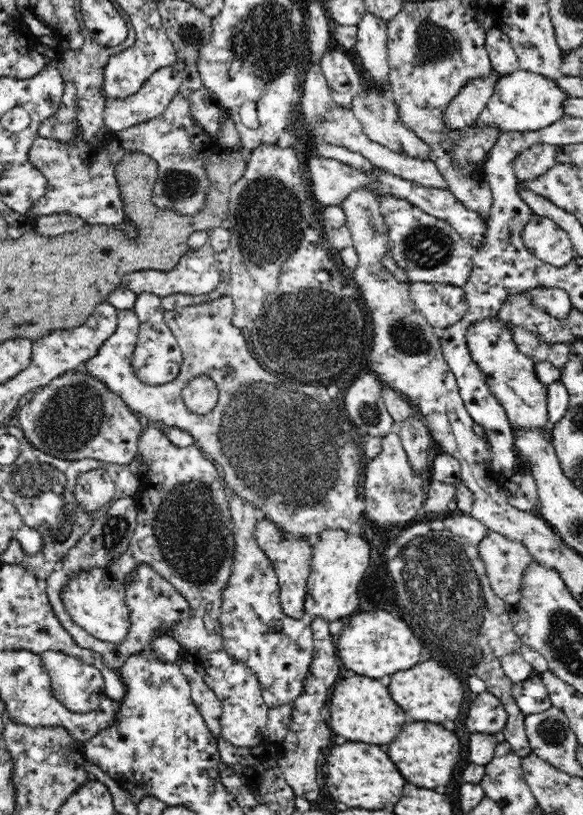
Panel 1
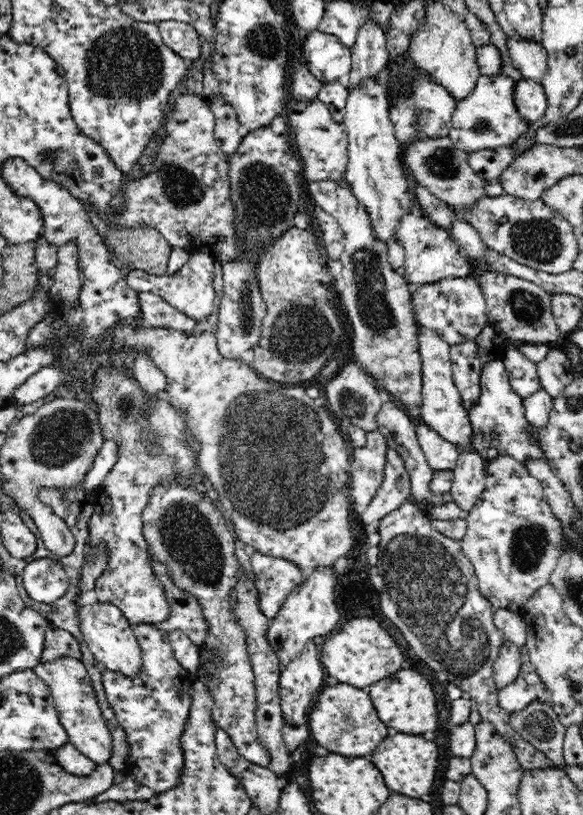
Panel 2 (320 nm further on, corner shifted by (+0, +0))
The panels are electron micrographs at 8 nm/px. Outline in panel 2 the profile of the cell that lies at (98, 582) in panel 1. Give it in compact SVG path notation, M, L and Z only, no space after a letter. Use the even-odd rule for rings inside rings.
M97 601L94 604L79 607L77 618L84 643L100 665L104 665L106 670L122 672L127 676L136 676L140 672L142 658L137 635L125 617L125 613L113 601Z

